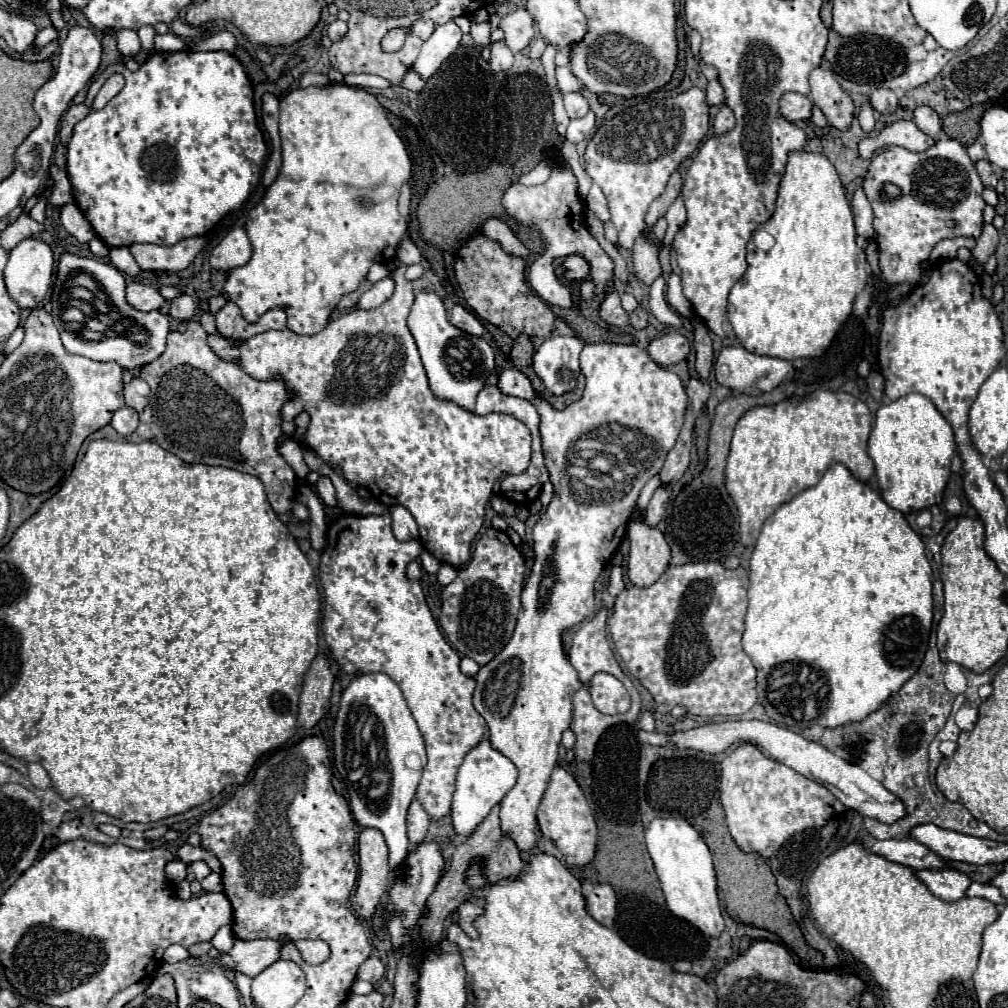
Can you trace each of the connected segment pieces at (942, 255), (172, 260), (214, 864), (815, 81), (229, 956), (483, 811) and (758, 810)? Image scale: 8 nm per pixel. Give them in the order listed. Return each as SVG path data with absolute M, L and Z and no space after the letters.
M973 237L943 239L943 241L939 241L939 243L935 245L935 249L931 251L931 257L929 257L929 259L931 259L935 265L945 263L945 261L951 261L951 259L955 257L955 253L957 253L959 247L969 247L969 249L973 249L973 247L975 247L975 239L973 239Z
M207 237L183 239L171 247L163 245L131 245L129 251L137 265L147 271L183 271L203 249Z
M183 843L183 845L177 849L177 857L179 857L183 863L187 863L187 865L201 859L201 861L205 861L205 863L211 867L211 871L221 873L221 865L219 865L217 857L215 857L211 851L203 849L203 847L191 847L189 843Z
M817 67L809 75L809 83L811 83L811 101L825 113L829 125L841 131L849 129L855 105L833 77L833 71Z
M237 939L229 953L219 955L219 961L225 969L243 973L247 977L259 975L265 967L273 965L279 959L279 943L273 939L241 941Z
M489 739L479 741L465 755L465 759L459 767L459 773L457 773L457 783L455 783L455 793L453 793L453 809L451 809L455 833L471 835L473 829L487 817L491 807L497 805L513 789L515 781L517 781L517 767L503 753L493 749Z
M751 743L739 745L733 753L729 753L721 761L719 791L721 791L721 805L727 815L727 827L729 827L731 837L735 839L737 847L745 853L757 853L765 859L773 857L777 853L777 849L781 849L781 845L785 845L785 841L789 841L789 837L793 837L795 833L801 833L805 829L821 829L829 823L833 813L845 813L845 805L829 789L803 777L795 769L791 769L771 757L765 757Z

